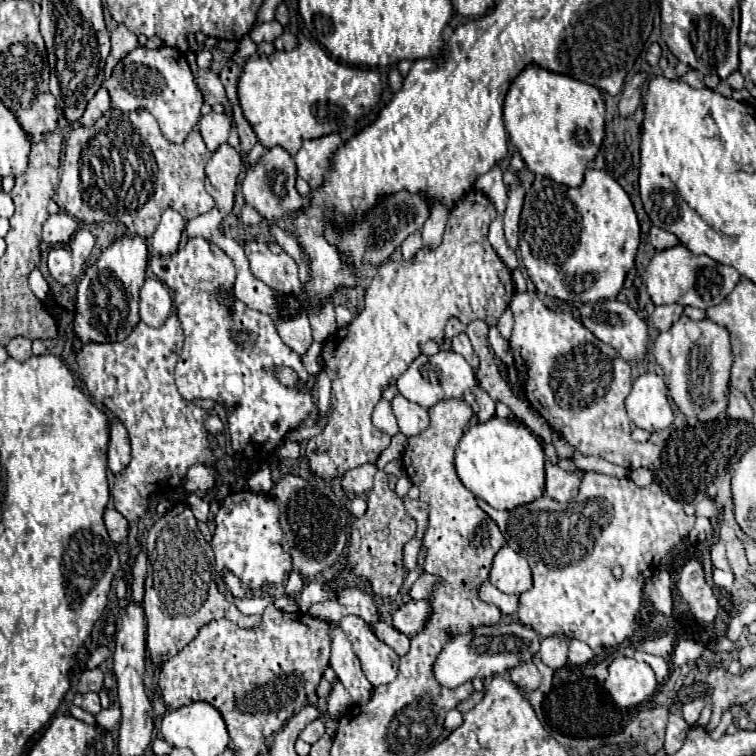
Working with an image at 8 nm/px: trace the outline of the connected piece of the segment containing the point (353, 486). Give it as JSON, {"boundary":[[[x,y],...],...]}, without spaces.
{"boundary":[[[363,464],[363,466],[357,466],[353,470],[347,470],[343,474],[341,485],[345,492],[349,494],[365,494],[373,487],[373,476],[375,476],[377,468],[375,464]]]}

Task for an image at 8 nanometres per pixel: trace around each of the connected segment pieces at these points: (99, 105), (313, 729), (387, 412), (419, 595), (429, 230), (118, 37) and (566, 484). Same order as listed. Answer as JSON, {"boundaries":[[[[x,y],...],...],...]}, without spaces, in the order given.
{"boundaries":[[[[99,88],[97,94],[93,96],[93,100],[87,104],[87,110],[81,118],[81,124],[83,126],[89,126],[93,124],[97,118],[101,118],[105,112],[109,110],[109,92],[105,88]]],[[[323,712],[321,720],[315,720],[315,722],[307,724],[307,726],[303,728],[303,732],[299,734],[299,738],[301,738],[303,742],[307,742],[307,744],[315,744],[315,742],[323,736],[323,732],[325,732],[325,726],[323,726],[325,718],[327,718],[327,712]]],[[[381,398],[381,402],[375,406],[375,412],[373,412],[373,424],[377,428],[381,428],[383,432],[387,432],[387,434],[393,436],[393,434],[399,432],[399,428],[397,428],[397,420],[395,420],[395,416],[393,416],[391,410],[393,410],[391,402]]],[[[421,576],[415,584],[413,584],[413,588],[411,588],[411,598],[413,600],[423,600],[423,598],[427,598],[429,596],[429,584],[435,584],[437,580],[433,580],[433,576]]],[[[439,204],[431,210],[431,216],[429,220],[425,222],[421,234],[423,234],[423,246],[425,248],[433,248],[441,242],[441,236],[443,236],[443,230],[445,230],[445,222],[447,222],[447,216],[449,216],[449,210],[445,204]]],[[[123,24],[117,26],[113,32],[111,32],[111,54],[107,58],[107,64],[105,64],[105,76],[111,74],[113,66],[123,58],[127,56],[131,50],[135,50],[139,46],[137,42],[137,36],[133,32],[129,32]]],[[[547,462],[545,464],[545,494],[557,502],[569,502],[573,496],[577,496],[579,482],[583,478],[583,472],[565,472],[559,466]]]]}

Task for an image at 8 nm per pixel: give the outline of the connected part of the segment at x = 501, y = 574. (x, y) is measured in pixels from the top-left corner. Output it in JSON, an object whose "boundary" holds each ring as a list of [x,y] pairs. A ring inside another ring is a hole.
{"boundary":[[[509,546],[497,552],[489,576],[491,584],[505,594],[523,594],[533,586],[529,562]]]}

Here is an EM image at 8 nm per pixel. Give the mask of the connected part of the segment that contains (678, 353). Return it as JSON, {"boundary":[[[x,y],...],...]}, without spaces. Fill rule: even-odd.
{"boundary":[[[681,316],[669,330],[659,332],[653,344],[653,356],[669,380],[669,396],[687,418],[715,420],[727,412],[733,354],[729,332],[723,326],[707,318],[691,322],[687,316]]]}

